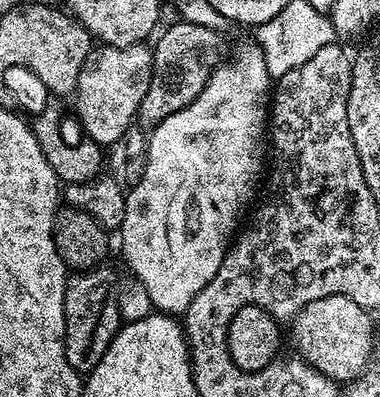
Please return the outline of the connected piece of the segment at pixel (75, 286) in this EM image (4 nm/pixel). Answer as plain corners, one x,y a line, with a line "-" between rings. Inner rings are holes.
108,267
75,271
70,274
65,291
65,347
69,367
86,375
101,363
101,355
119,330
119,301
115,298
115,273

